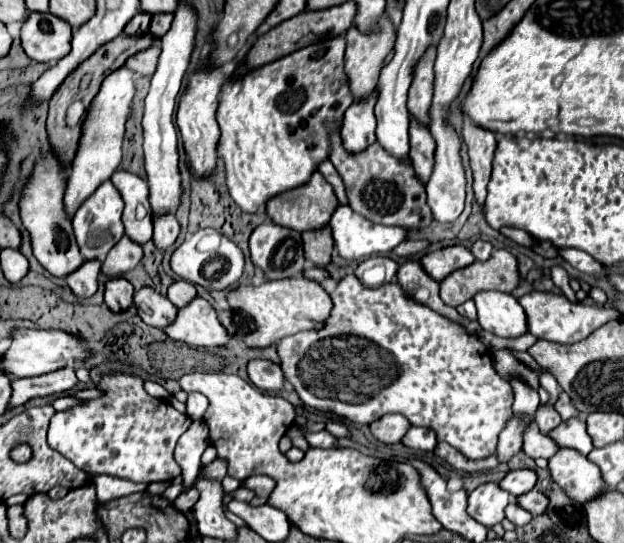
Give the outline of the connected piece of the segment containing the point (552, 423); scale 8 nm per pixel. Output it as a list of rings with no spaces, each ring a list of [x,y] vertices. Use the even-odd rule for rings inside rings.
[[[539,405],[537,415],[535,415],[535,421],[537,421],[537,425],[539,425],[539,429],[541,429],[543,435],[547,435],[549,431],[553,431],[555,427],[561,425],[559,413],[555,413],[555,409],[553,407],[547,407],[547,405]]]

